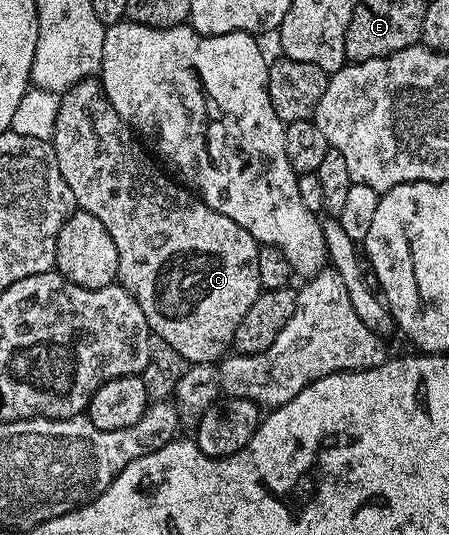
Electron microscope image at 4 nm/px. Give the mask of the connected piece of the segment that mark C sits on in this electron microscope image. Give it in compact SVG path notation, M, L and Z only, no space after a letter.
M82 77L75 85L64 91L60 95L60 99L61 111L57 117L57 127L51 139L53 151L59 160L59 172L63 172L63 180L67 180L67 188L71 188L77 206L87 211L91 216L95 216L95 220L99 220L99 224L103 224L103 228L107 228L107 232L111 232L111 240L115 240L115 248L119 252L117 276L120 285L124 286L126 292L143 308L143 314L150 331L156 337L167 340L167 344L171 344L171 348L175 348L175 352L179 352L179 356L183 356L186 363L216 363L226 357L227 351L233 345L235 328L239 328L243 316L247 316L247 308L251 308L251 304L255 304L255 300L262 292L261 281L259 280L259 243L242 226L235 224L235 220L223 216L223 212L215 212L206 202L202 202L196 193L190 192L184 185L181 185L182 187L176 186L164 174L166 171L154 161L150 151L139 141L138 135L124 122L119 112L109 102L104 87L101 86L96 77Z

